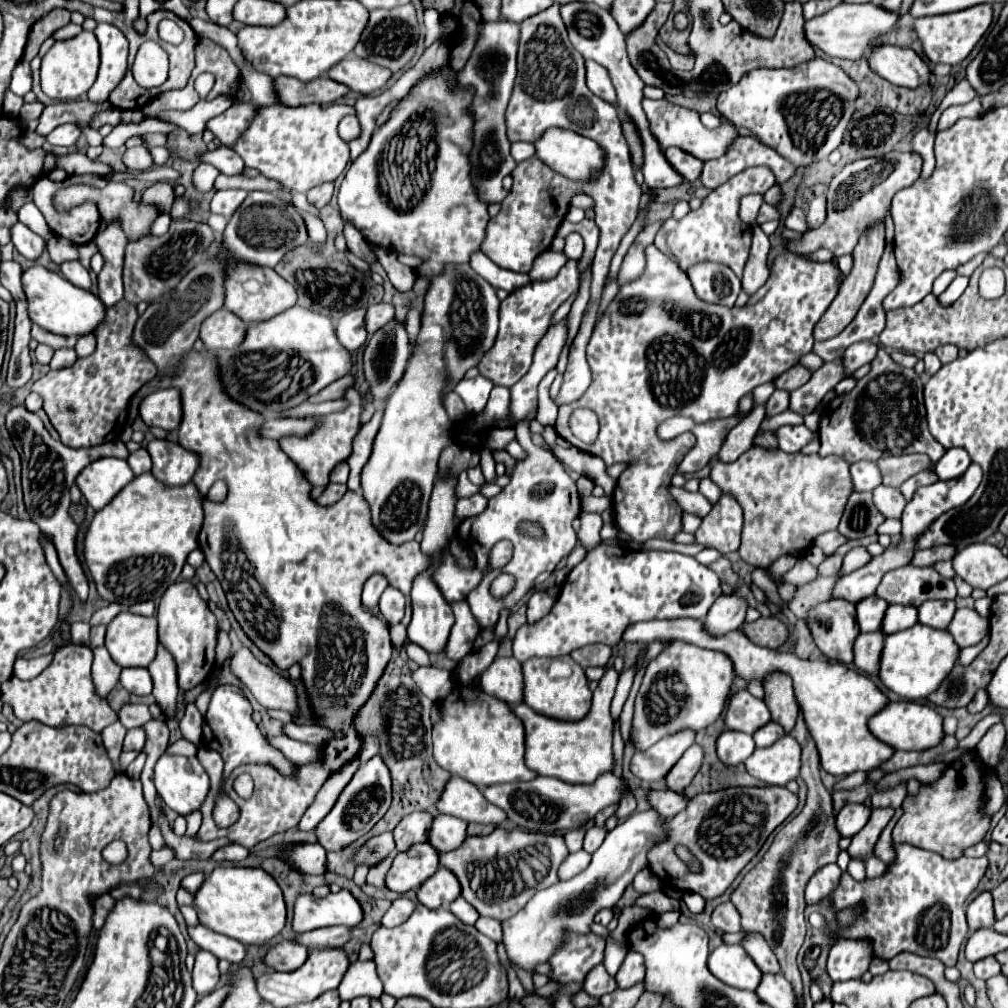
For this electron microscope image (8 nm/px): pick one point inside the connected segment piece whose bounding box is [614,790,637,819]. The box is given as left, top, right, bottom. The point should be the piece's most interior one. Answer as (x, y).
(628, 804)

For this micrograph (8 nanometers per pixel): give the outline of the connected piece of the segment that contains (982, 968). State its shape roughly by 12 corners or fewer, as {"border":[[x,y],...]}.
{"border":[[995,957],[975,963],[975,977],[987,979],[999,975],[1001,965]]}

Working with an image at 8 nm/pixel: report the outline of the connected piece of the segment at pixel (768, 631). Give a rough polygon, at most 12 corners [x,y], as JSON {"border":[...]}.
{"border":[[775,617],[743,623],[753,643],[777,649],[787,641],[787,625]]}

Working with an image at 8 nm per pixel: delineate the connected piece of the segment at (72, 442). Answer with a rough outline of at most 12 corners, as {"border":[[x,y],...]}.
{"border":[[131,303],[107,307],[95,353],[31,389],[67,447],[105,443],[157,375]]}

